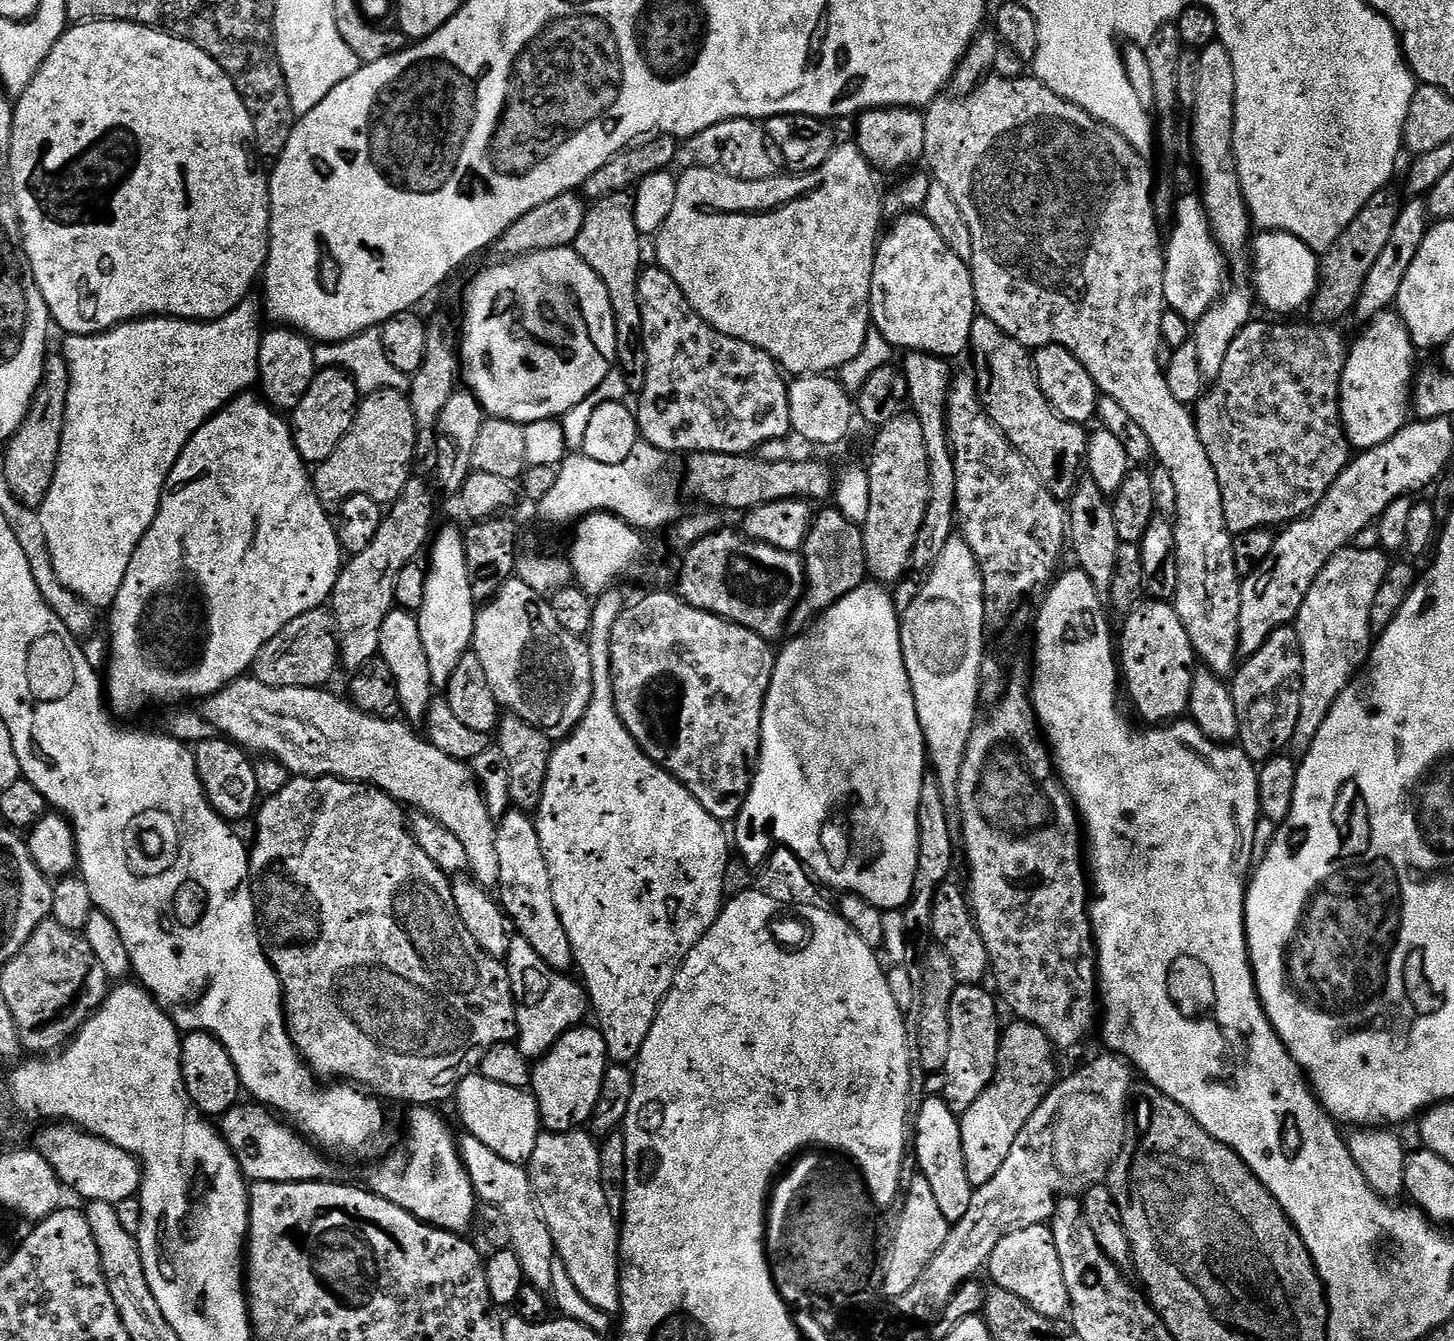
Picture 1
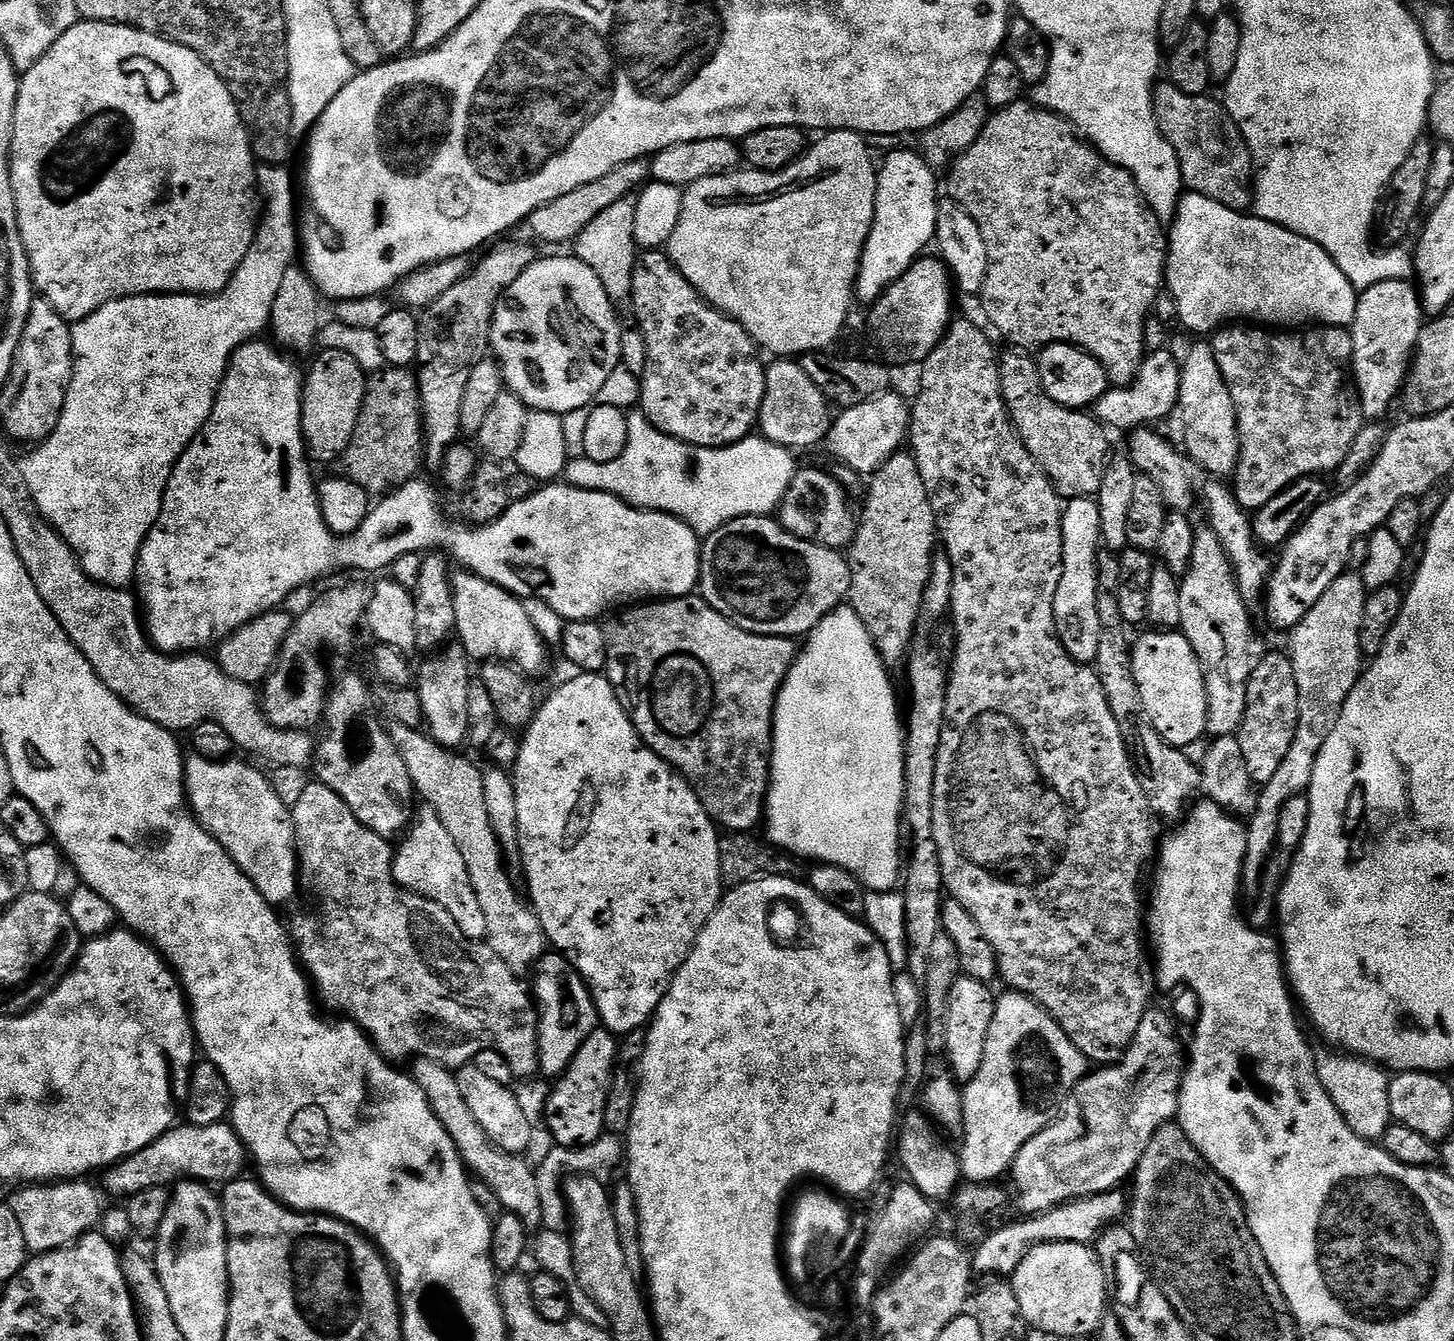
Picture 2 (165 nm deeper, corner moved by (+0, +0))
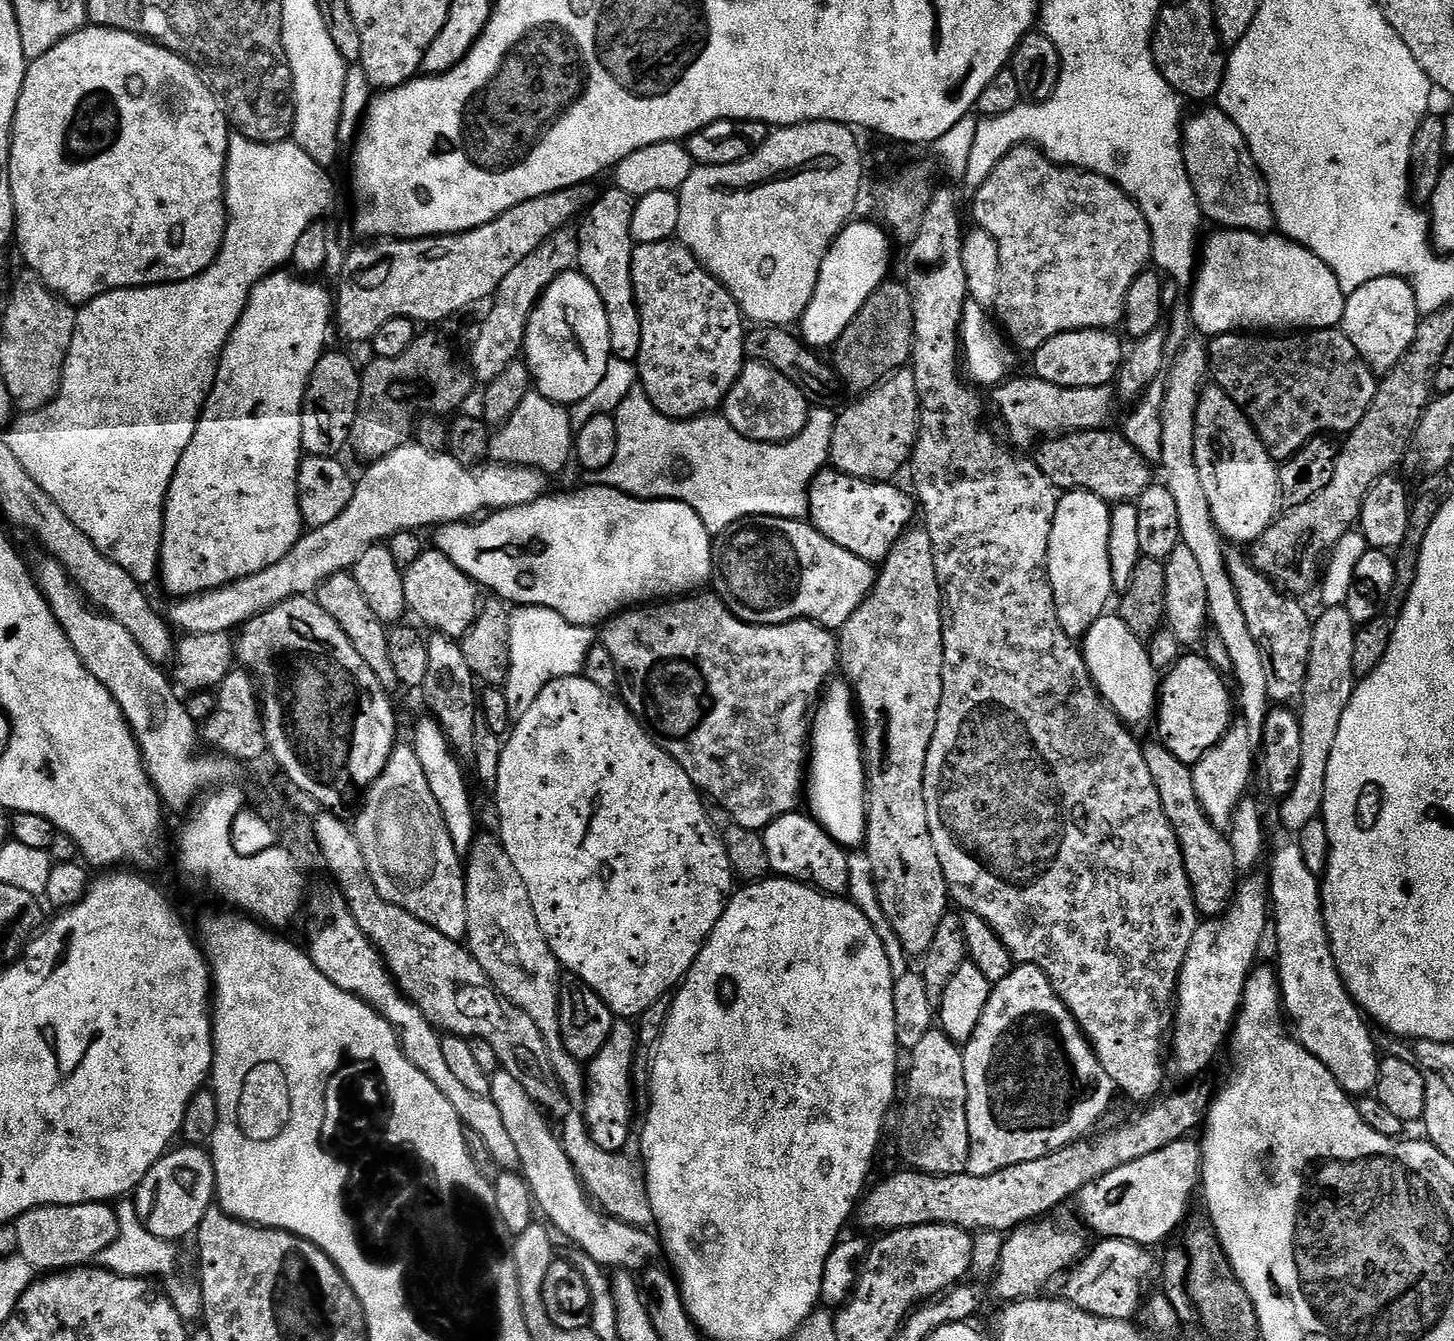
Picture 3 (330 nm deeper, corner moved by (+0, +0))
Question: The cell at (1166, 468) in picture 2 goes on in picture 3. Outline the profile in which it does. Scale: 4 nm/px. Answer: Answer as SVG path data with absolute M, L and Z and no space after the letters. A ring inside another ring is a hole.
M1225 551L1224 562L1228 567L1230 582L1234 584L1234 594L1238 594L1238 606L1242 606L1242 614L1246 614L1246 626L1250 626L1250 635L1254 642L1258 642L1260 653L1262 654L1262 666L1266 666L1266 690L1268 699L1276 706L1292 706L1304 695L1306 686L1306 670L1308 669L1308 659L1310 658L1310 642L1312 641L1313 617L1308 617L1308 612L1303 608L1299 599L1287 594L1282 594L1264 577L1252 564L1243 551Z

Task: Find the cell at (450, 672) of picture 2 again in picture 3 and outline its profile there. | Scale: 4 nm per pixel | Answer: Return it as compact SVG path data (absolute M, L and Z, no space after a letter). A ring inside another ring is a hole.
M425 718L416 724L416 740L411 741L413 750L418 754L418 763L422 766L422 774L426 774L426 783L434 794L434 802L438 802L438 810L442 810L442 818L446 818L446 830L450 830L450 842L454 842L454 850L467 854L476 841L476 812L472 809L472 792L468 789L468 780L464 777L461 757L453 752L446 734L438 721Z

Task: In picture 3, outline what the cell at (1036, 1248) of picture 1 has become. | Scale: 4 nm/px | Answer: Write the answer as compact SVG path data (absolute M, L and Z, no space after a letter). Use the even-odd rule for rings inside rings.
M1101 1239L1099 1243L1067 1273L1063 1299L1098 1318L1132 1320L1146 1296L1144 1283L1152 1272L1152 1252L1132 1241Z

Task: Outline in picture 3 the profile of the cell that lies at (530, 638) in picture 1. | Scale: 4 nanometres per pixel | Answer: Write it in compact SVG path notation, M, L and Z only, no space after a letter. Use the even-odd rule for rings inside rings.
M426 550L420 555L418 562L414 562L414 566L403 569L403 573L408 612L416 615L421 620L419 621L421 625L429 624L433 633L449 636L454 641L463 638L472 623L476 621L478 611L476 581L471 580L462 570L458 570L458 566L450 562L450 558L435 550Z

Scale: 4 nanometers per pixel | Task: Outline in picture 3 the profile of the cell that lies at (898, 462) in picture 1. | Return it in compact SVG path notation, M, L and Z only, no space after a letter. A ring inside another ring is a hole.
M913 526L879 565L872 593L838 630L838 664L842 672L844 668L843 679L851 687L862 725L864 774L868 782L868 829L863 847L870 858L872 877L876 879L882 914L886 914L894 934L898 934L898 942L902 942L904 951L912 958L923 957L930 950L938 922L942 922L944 915L950 911L948 883L942 874L942 862L938 862L938 854L934 854L924 793L926 754L934 738L938 706L942 702L945 623L942 585L934 566L930 534L923 526Z

